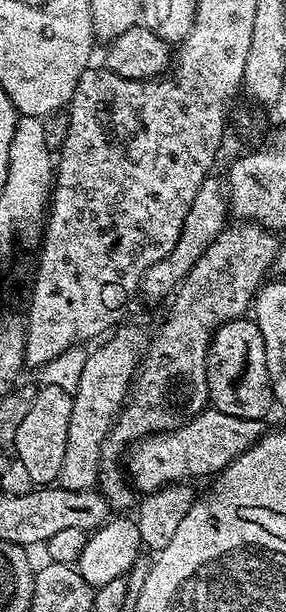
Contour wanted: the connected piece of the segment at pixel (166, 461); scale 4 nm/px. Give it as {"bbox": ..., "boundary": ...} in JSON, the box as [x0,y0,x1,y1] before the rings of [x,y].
{"bbox":[125,407,265,494],"boundary":[[[208,407],[175,428],[155,432],[132,443],[125,456],[126,475],[130,483],[143,494],[156,492],[172,482],[194,481],[194,476],[214,477],[265,435],[263,426],[263,420],[233,418]]]}

